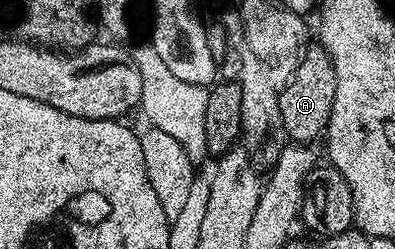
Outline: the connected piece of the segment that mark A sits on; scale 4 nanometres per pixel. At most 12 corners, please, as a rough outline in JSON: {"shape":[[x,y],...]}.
{"shape":[[320,46],[304,49],[280,89],[284,135],[326,135],[337,75]]}

